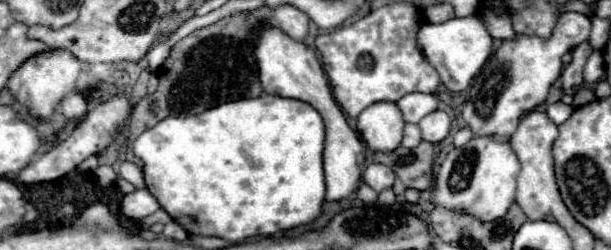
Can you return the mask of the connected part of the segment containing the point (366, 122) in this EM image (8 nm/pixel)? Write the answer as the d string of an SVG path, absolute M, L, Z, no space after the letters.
M393 102L371 104L357 118L357 132L373 152L393 152L403 138L403 118Z

